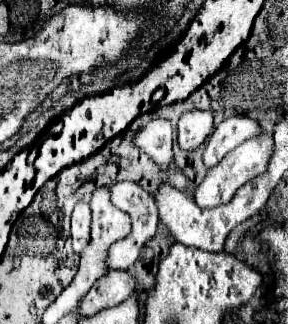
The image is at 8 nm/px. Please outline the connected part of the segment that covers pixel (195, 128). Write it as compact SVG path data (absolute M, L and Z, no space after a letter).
M187 111L177 125L177 141L185 151L197 149L213 131L213 115L209 111Z

